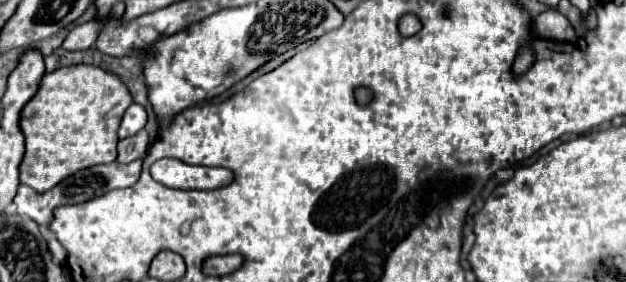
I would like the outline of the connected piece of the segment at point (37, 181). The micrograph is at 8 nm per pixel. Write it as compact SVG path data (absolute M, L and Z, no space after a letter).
M76 64L44 74L38 92L20 112L20 128L26 146L20 164L20 184L42 194L78 170L114 162L118 144L116 132L130 104L132 96L128 88L102 68Z

